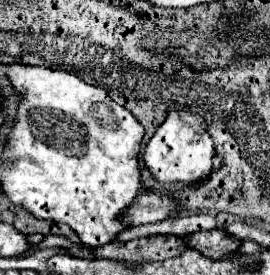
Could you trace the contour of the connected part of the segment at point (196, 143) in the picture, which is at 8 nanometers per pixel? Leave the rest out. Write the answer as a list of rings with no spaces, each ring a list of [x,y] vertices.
[[[169,112],[167,120],[149,140],[143,162],[151,176],[161,184],[195,184],[211,174],[213,154],[213,140],[205,132],[203,118],[191,112]]]

